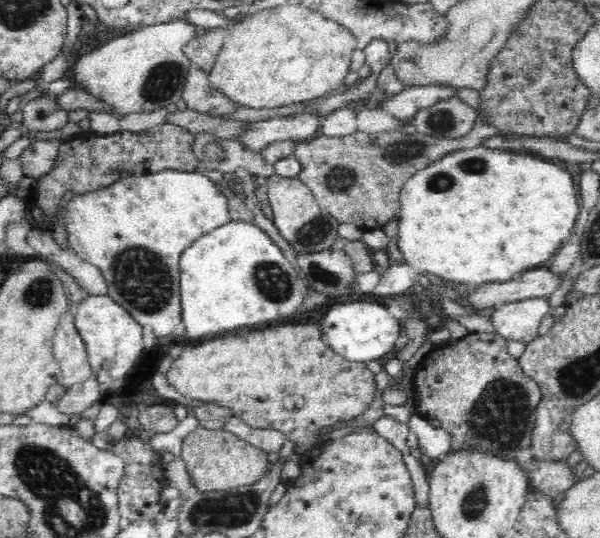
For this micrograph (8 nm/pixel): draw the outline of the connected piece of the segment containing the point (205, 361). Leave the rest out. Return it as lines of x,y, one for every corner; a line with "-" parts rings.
285,324
268,329
275,332
247,331
185,348
164,376
179,394
201,400
201,404
217,403
227,407
233,410
232,416
251,428
278,430
307,453
320,442
323,428
353,419
371,406
378,389
373,378
375,373
366,363
350,361
337,354
325,341
319,324

